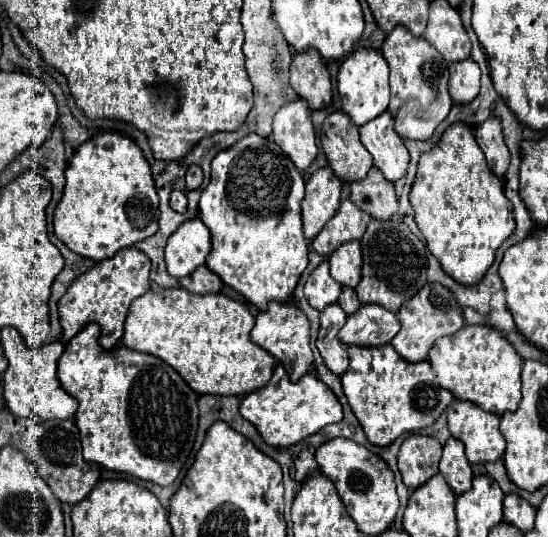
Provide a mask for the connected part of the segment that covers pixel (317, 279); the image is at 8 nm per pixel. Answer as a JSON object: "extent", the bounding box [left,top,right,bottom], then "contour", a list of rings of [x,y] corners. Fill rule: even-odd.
{"extent":[304,260,342,310],"contour":[[[324,260],[306,280],[304,294],[310,306],[324,310],[328,304],[334,304],[342,292],[342,284],[338,284],[330,272],[328,272],[328,262]]]}

